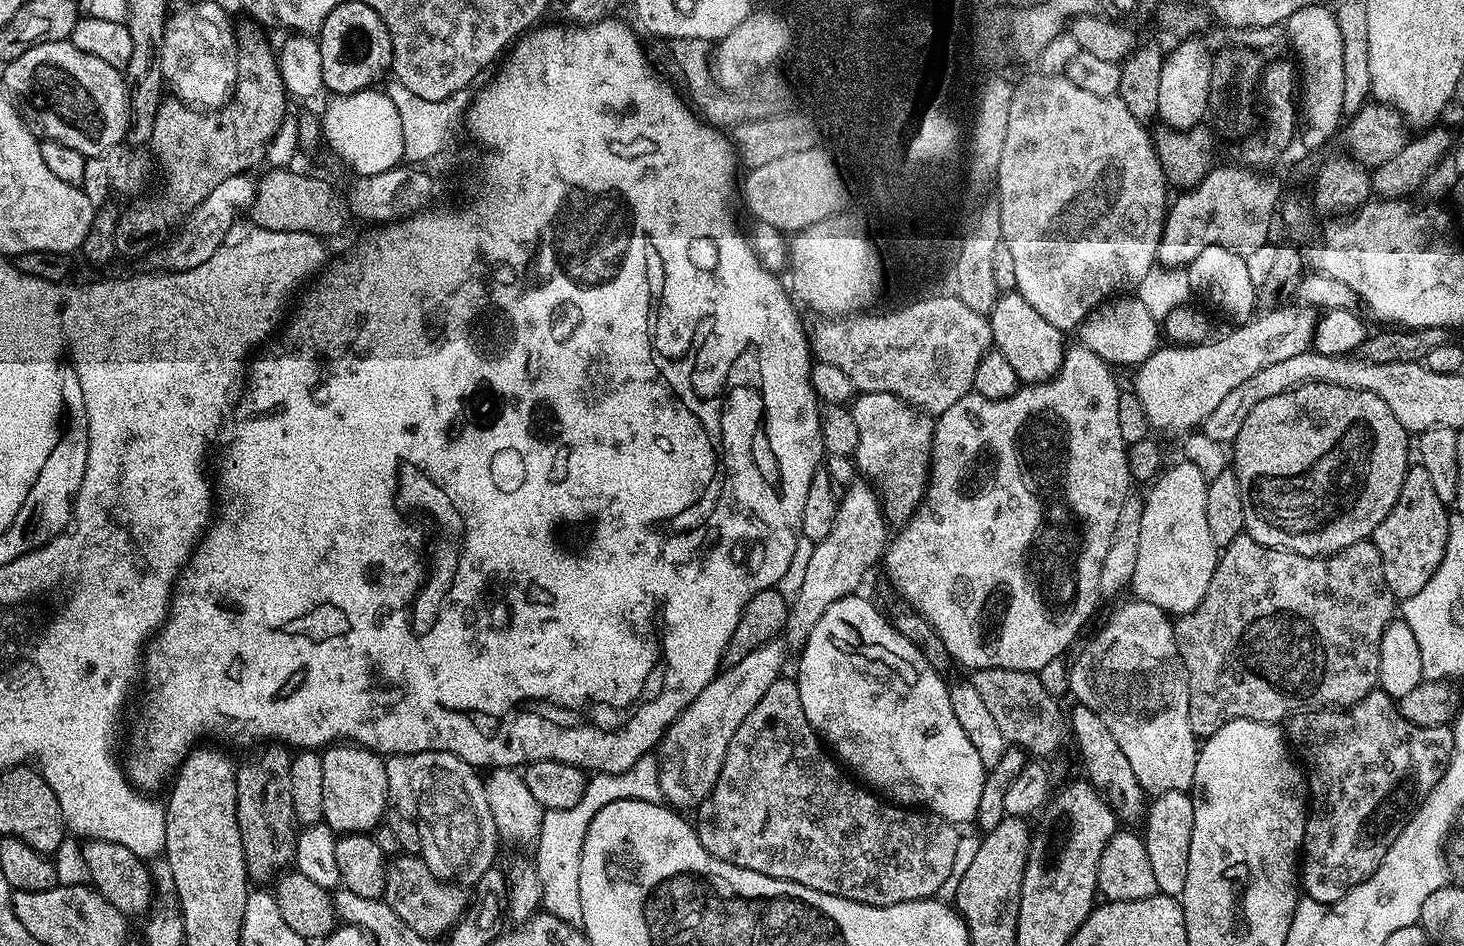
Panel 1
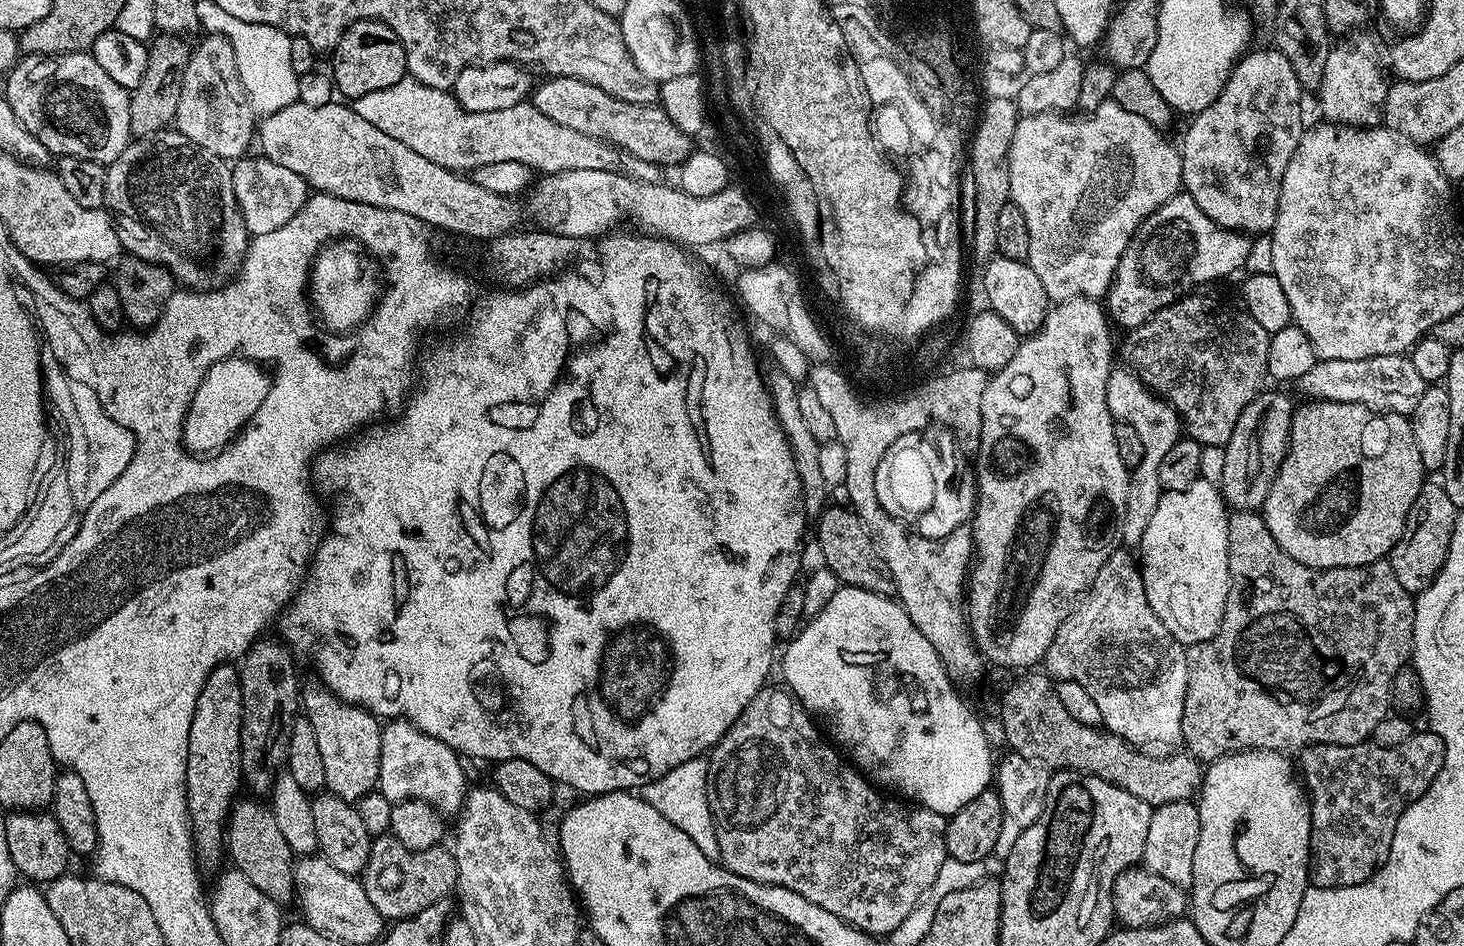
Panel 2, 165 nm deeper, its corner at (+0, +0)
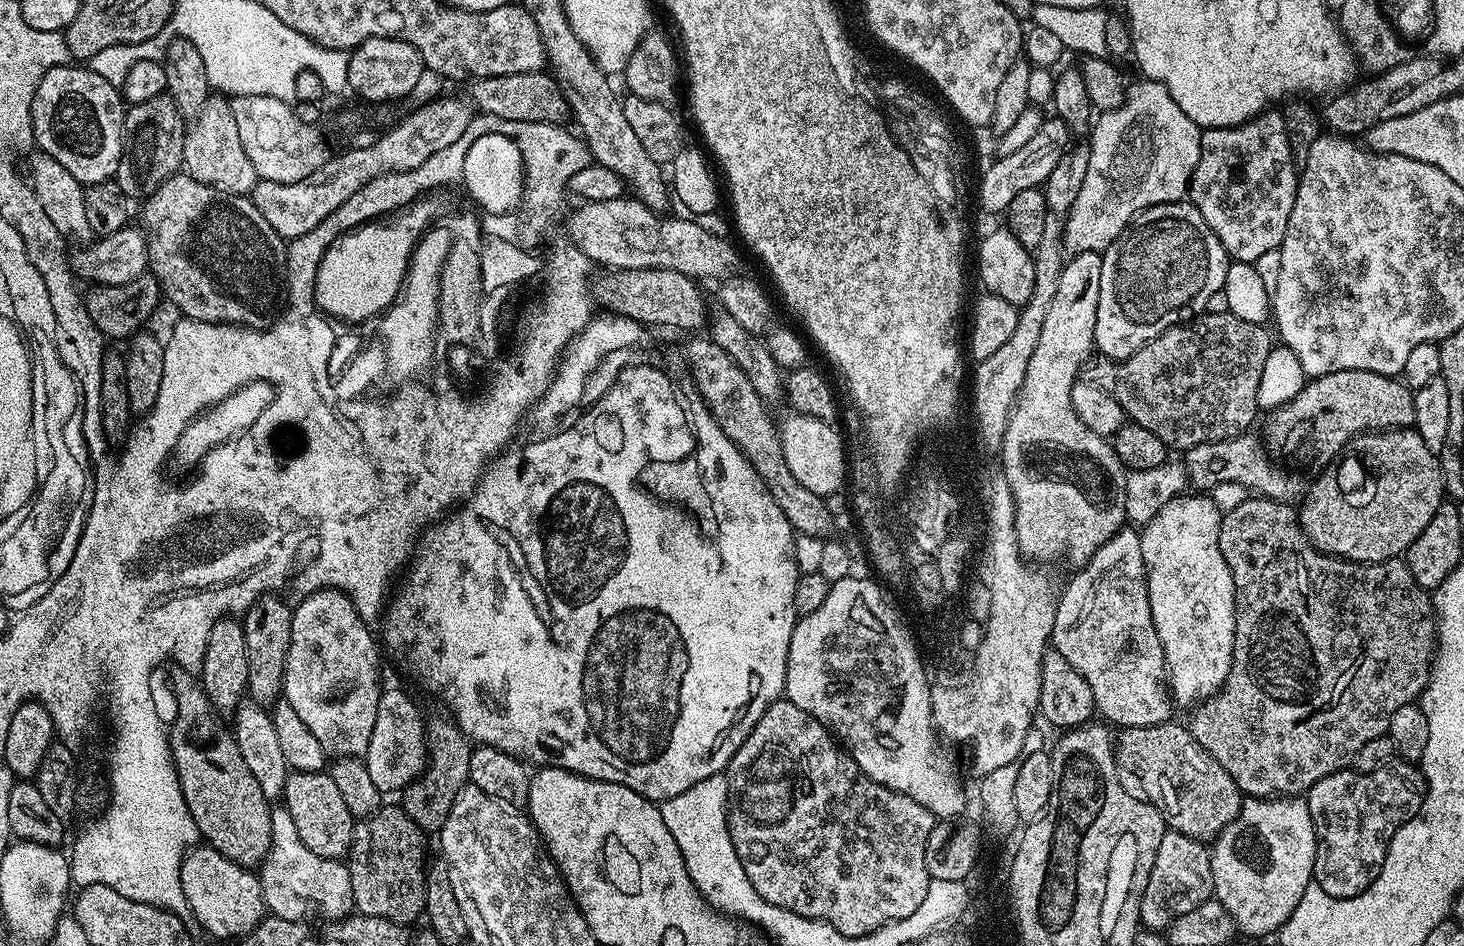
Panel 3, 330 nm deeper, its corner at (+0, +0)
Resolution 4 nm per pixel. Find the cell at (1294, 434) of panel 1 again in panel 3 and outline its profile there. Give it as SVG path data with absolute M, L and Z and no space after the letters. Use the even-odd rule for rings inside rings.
M1415 427L1365 434L1359 437L1359 444L1360 448L1354 449L1353 452L1345 451L1339 458L1333 459L1325 467L1329 468L1313 482L1308 497L1307 492L1303 497L1304 505L1299 505L1298 508L1300 525L1309 542L1319 552L1328 556L1341 556L1344 560L1353 560L1359 564L1395 560L1407 553L1414 538L1418 538L1418 534L1426 530L1430 518L1434 518L1438 506L1445 503L1446 493L1440 458L1430 450L1430 446L1426 446L1426 442L1422 442Z

